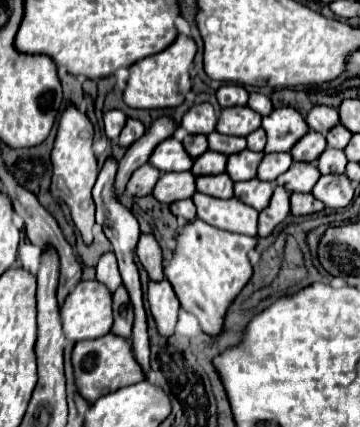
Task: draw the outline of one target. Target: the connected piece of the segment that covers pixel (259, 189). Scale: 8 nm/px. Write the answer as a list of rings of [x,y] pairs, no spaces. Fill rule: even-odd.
[[[251,178],[247,182],[237,182],[235,184],[235,196],[253,206],[255,210],[263,210],[271,198],[271,190],[273,190],[273,184],[271,182],[263,182],[259,178]]]

